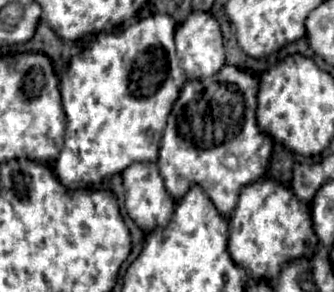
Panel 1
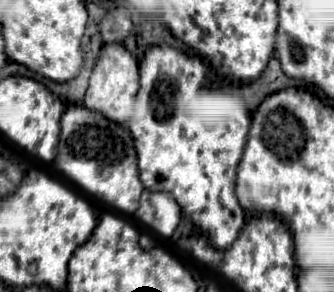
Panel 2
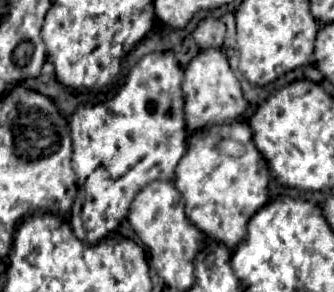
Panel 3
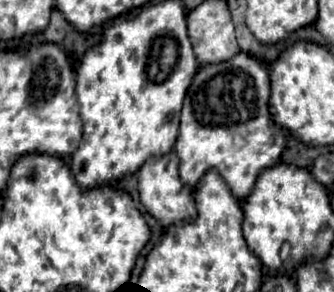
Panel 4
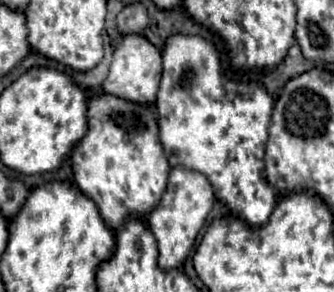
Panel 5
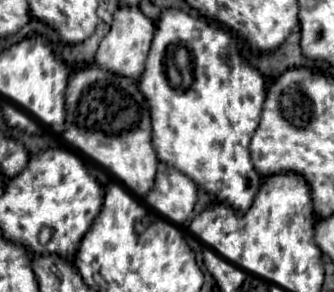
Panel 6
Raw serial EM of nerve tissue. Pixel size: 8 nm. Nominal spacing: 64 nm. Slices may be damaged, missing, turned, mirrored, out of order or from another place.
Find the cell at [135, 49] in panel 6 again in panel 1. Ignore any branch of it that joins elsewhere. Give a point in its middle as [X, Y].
[199, 45]

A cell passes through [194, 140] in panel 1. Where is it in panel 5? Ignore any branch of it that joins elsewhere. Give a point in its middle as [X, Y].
[119, 166]

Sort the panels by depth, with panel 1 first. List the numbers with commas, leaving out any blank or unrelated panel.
1, 4, 6, 2, 5, 3

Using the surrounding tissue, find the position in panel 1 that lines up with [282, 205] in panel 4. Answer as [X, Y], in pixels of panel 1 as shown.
[265, 227]

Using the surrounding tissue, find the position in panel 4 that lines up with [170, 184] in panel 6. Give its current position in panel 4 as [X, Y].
[162, 177]

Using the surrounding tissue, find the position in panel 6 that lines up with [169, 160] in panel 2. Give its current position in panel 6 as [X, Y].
[184, 135]

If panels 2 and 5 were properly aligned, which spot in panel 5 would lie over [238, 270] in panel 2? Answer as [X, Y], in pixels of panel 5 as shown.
[276, 236]

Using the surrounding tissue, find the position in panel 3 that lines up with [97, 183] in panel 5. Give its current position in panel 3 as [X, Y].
[244, 194]

